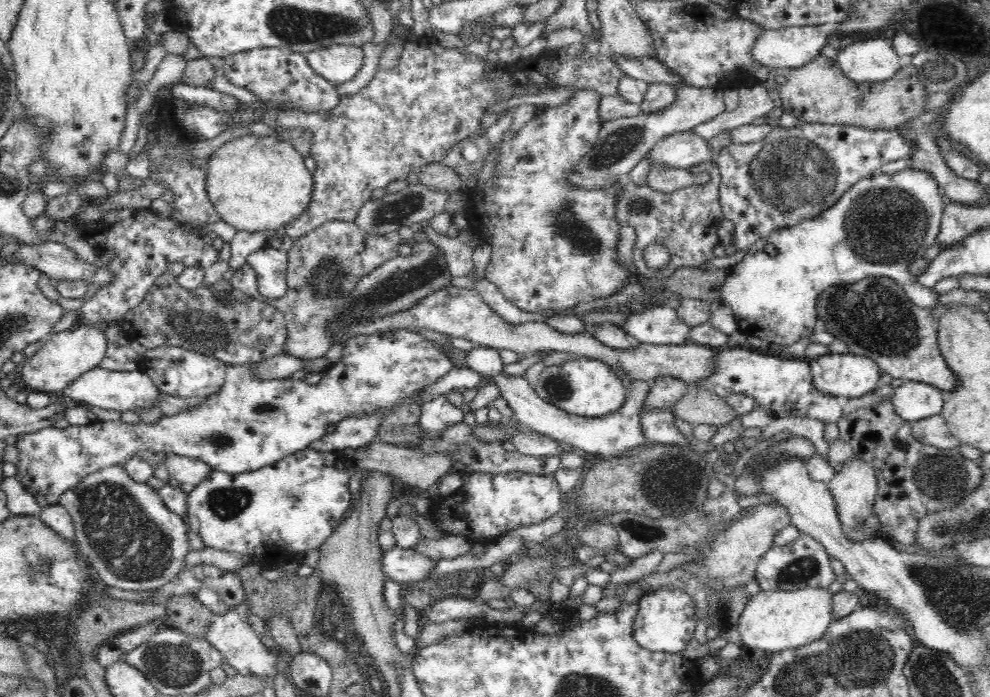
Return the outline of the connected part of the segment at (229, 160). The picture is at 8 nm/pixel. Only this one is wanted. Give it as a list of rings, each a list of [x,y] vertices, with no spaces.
[[[246,134],[228,140],[215,150],[207,160],[206,191],[218,211],[222,221],[230,224],[234,230],[258,232],[275,230],[280,232],[284,225],[299,217],[311,203],[314,194],[313,173],[304,165],[304,157],[290,141],[280,140],[276,136],[256,136]]]

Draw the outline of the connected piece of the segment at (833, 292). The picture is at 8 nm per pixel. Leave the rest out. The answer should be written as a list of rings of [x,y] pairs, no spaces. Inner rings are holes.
[[[868,276],[852,284],[836,284],[824,290],[816,304],[816,318],[822,332],[826,335],[833,334],[836,339],[842,340],[854,355],[871,358],[878,364],[881,372],[893,378],[901,378],[904,382],[922,382],[949,393],[956,390],[958,380],[941,355],[939,343],[935,341],[938,332],[931,315],[933,309],[916,306],[908,298],[903,286],[891,277]]]

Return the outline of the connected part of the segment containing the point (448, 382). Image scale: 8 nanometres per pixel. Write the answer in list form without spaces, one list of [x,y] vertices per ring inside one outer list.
[[[452,367],[448,374],[439,378],[436,384],[432,384],[432,386],[426,387],[426,390],[418,392],[416,397],[424,402],[434,396],[445,395],[451,391],[467,388],[476,389],[482,381],[482,375],[468,367]]]

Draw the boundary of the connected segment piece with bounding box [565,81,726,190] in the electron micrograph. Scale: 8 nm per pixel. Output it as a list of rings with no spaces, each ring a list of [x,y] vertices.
[[[682,81],[676,88],[676,100],[662,112],[618,118],[604,122],[596,144],[592,150],[583,156],[583,159],[574,165],[574,168],[565,182],[572,187],[588,190],[604,189],[614,184],[614,180],[626,176],[636,163],[656,146],[659,140],[671,134],[692,131],[695,126],[712,120],[726,111],[724,90],[716,87],[690,87]]]

